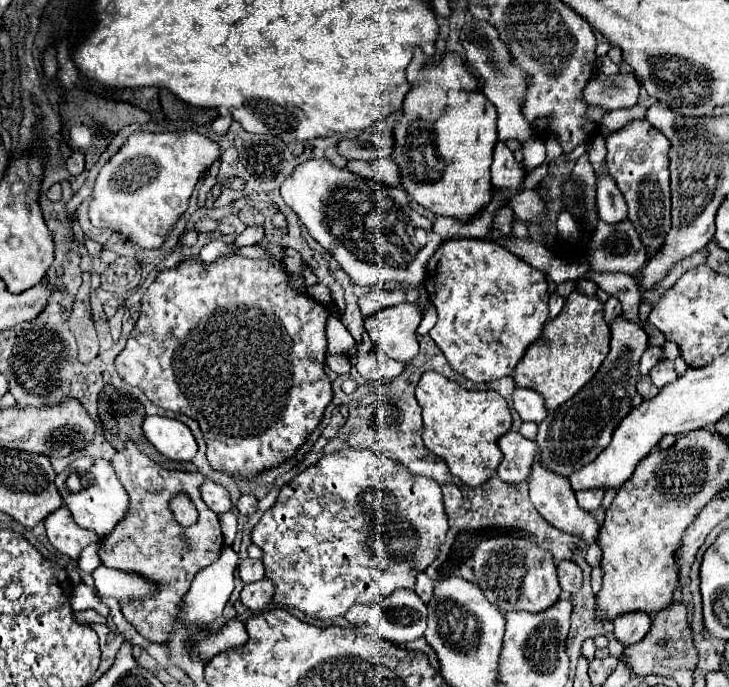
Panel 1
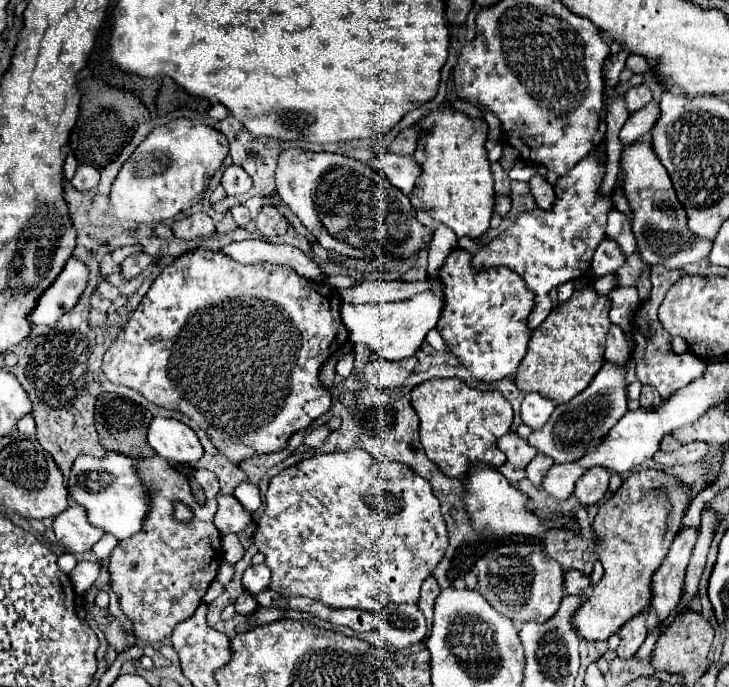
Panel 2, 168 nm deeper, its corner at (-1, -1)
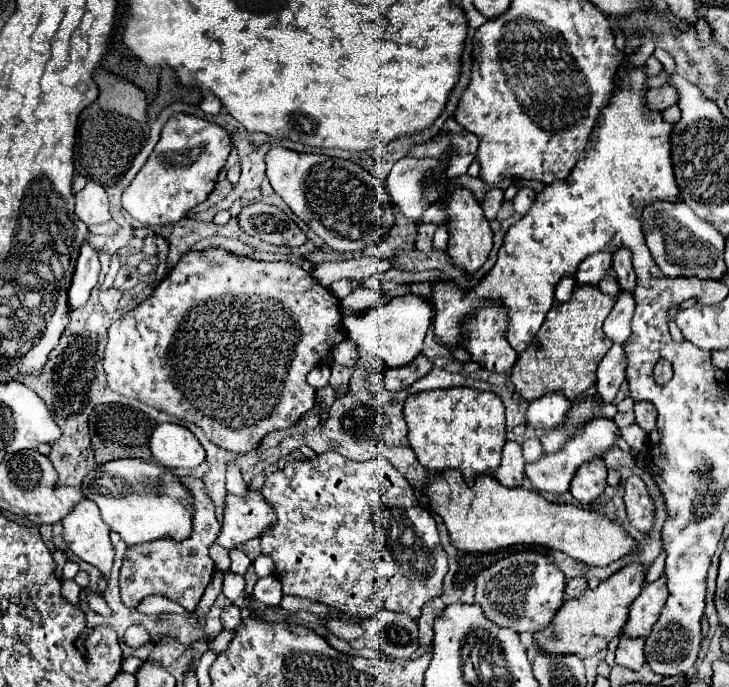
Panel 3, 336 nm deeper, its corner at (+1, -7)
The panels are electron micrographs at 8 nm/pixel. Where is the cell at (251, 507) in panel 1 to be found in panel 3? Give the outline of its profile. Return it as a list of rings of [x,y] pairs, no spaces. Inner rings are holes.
[[[228,464],[226,466],[226,488],[228,492],[232,494],[238,494],[238,496],[244,496],[246,494],[246,484],[240,476],[240,466],[238,464]]]

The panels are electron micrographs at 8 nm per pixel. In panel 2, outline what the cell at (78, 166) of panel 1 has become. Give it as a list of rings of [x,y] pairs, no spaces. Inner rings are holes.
[[[80,164],[78,170],[76,170],[76,174],[74,174],[74,178],[70,182],[72,182],[72,186],[76,190],[90,190],[90,188],[96,188],[98,180],[100,180],[98,170],[94,170],[88,164]]]

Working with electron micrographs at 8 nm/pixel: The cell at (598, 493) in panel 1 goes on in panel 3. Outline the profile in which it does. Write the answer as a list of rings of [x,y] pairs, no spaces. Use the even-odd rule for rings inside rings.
[[[602,456],[584,462],[570,484],[570,494],[584,506],[590,506],[606,488],[606,464]]]

